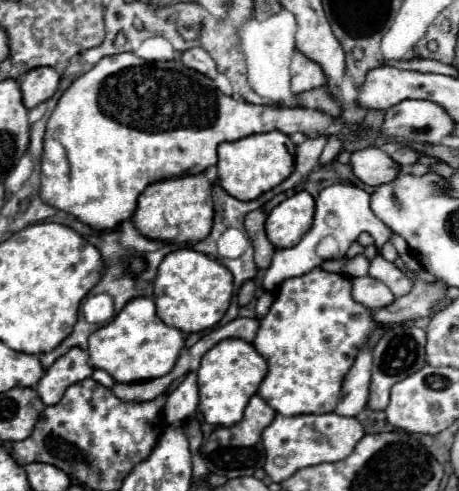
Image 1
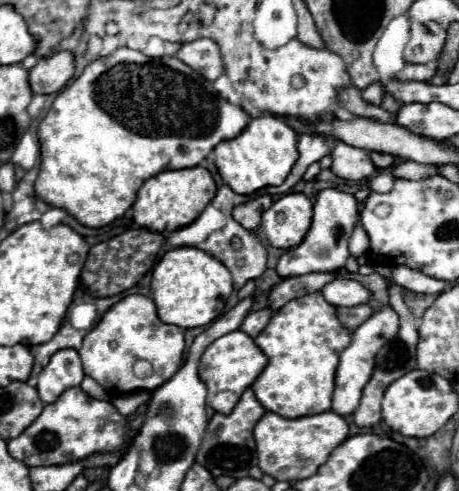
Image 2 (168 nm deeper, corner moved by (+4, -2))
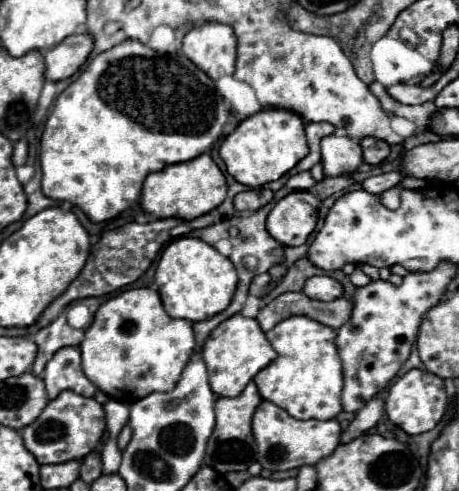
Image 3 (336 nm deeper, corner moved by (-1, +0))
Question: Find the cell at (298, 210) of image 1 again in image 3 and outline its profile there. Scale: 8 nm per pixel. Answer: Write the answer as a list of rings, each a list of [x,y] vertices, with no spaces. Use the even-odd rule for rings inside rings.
[[[292,192],[274,204],[266,228],[282,246],[300,246],[308,240],[318,220],[318,200],[310,192]]]

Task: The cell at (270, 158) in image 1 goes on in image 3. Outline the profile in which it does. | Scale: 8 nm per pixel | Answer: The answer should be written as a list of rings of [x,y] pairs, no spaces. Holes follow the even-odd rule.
[[[262,108],[260,112],[244,118],[220,146],[220,156],[226,164],[226,170],[248,188],[260,188],[272,180],[278,180],[306,154],[308,144],[302,118],[292,110],[282,108]]]

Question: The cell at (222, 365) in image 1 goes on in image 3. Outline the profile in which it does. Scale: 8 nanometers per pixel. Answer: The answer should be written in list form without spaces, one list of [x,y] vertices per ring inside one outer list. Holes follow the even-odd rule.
[[[234,314],[228,320],[220,322],[204,342],[202,358],[208,368],[210,388],[218,396],[238,396],[246,382],[250,382],[264,366],[268,366],[276,358],[276,350],[266,340],[262,328],[254,318],[246,318],[242,314]]]

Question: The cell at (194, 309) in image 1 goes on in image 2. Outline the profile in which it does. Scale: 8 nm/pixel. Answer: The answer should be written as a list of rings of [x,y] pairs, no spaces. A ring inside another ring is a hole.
[[[181,246],[165,252],[153,268],[151,294],[157,306],[157,314],[165,324],[173,324],[183,330],[205,326],[219,318],[225,310],[225,302],[231,290],[233,280],[229,270],[219,260],[195,246]]]

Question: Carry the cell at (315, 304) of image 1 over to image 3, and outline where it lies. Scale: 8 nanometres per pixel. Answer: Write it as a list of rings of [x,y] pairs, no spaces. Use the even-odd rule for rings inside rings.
[[[292,316],[276,324],[266,332],[278,358],[262,368],[254,382],[264,400],[284,408],[298,420],[332,420],[340,414],[340,390],[342,390],[342,364],[336,352],[336,332],[308,316]]]

